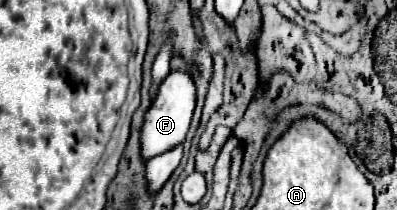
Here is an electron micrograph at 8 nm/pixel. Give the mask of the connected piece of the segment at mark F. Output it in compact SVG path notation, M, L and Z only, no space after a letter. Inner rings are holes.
M175 68L169 72L165 82L161 84L159 98L155 98L153 106L145 114L145 122L141 128L141 156L145 160L163 154L165 150L181 144L187 136L193 112L197 104L197 90L195 90L195 80L189 70L185 68Z

